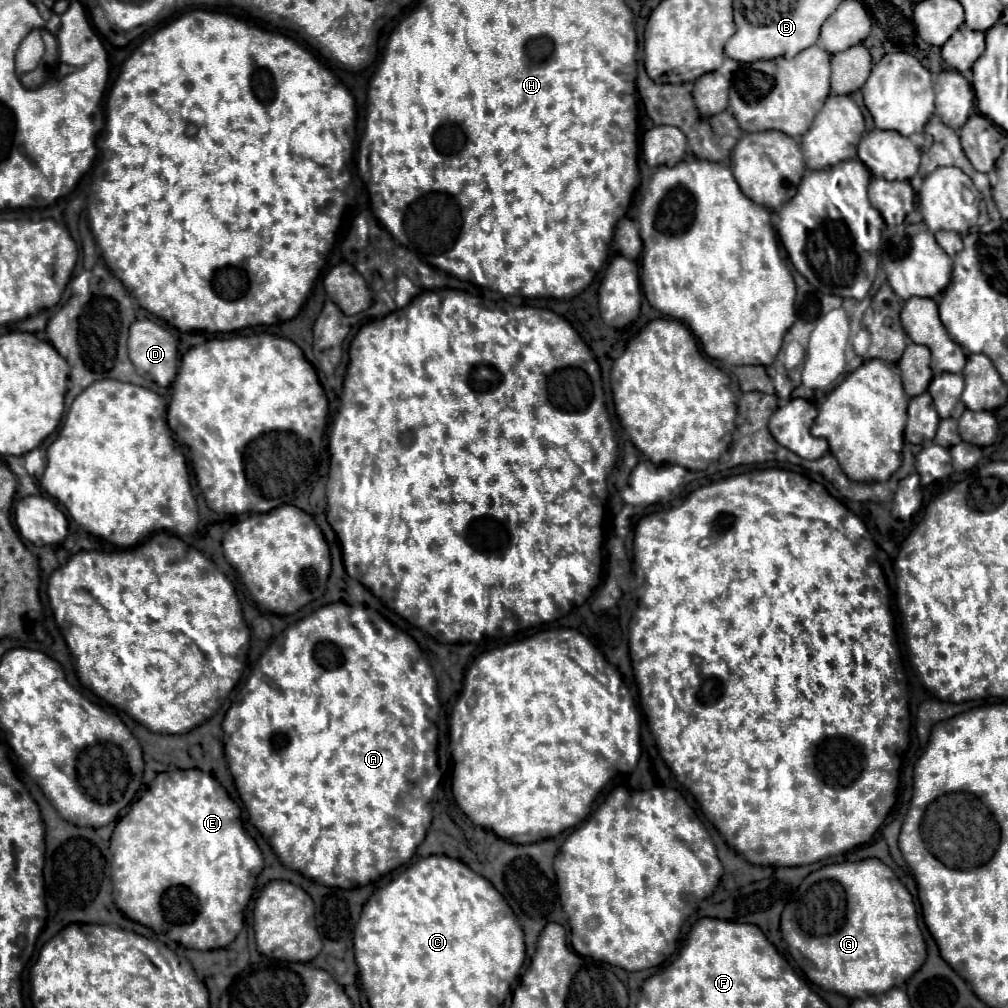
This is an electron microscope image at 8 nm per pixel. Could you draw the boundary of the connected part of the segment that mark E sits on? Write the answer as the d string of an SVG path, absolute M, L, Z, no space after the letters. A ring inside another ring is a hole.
M197 768L157 774L149 790L117 822L111 836L111 854L111 882L117 908L127 918L196 950L225 948L235 940L243 926L243 910L263 870L263 854L243 830L239 806L211 774Z

